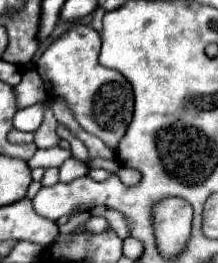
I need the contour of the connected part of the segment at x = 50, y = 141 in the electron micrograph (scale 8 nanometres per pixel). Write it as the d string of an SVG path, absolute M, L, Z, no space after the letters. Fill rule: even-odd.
M41 125L35 133L35 143L37 147L57 147L59 145L59 137L55 133L55 129L51 125Z

